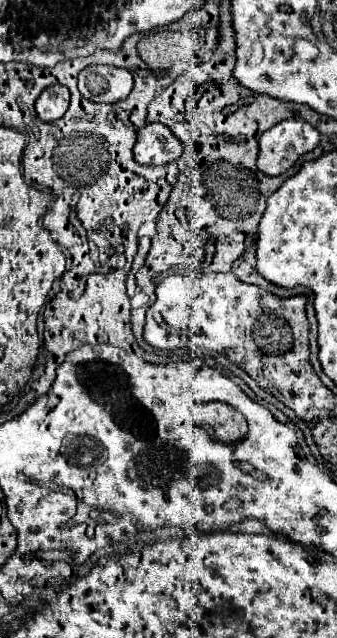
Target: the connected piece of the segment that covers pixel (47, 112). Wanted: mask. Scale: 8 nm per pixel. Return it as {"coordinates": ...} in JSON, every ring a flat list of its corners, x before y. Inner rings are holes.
{"coordinates":[[62,84,48,86,36,100,38,118,46,120,46,122,58,120,66,114,68,104,70,104,70,90,66,86,62,86]]}

